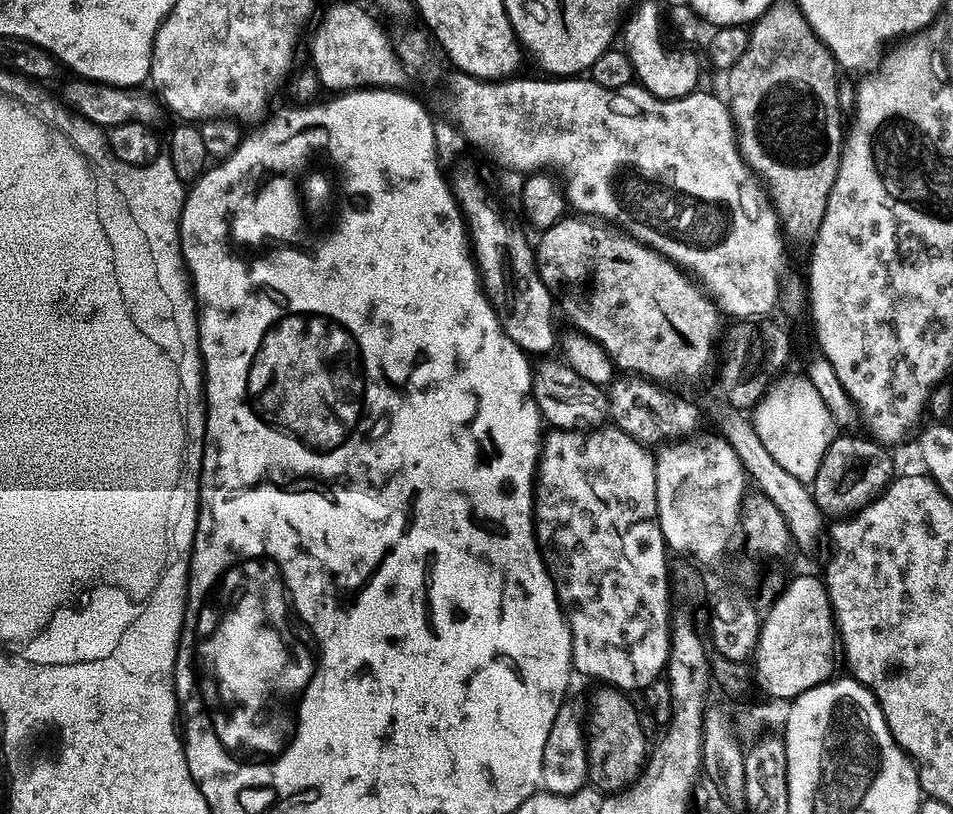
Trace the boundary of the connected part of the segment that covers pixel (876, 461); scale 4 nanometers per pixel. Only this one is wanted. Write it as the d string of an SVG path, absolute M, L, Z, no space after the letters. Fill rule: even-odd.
M852 434L837 435L831 442L815 478L810 483L815 504L825 517L832 520L851 517L872 503L888 487L895 473L894 462L887 447L868 436L862 438L848 435Z

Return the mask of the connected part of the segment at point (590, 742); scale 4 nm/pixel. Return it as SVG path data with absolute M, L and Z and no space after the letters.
M600 686L597 689L588 700L588 720L586 716L588 778L591 787L611 794L627 788L640 775L650 744L644 741L644 728L635 706L628 701L631 699L619 688Z

